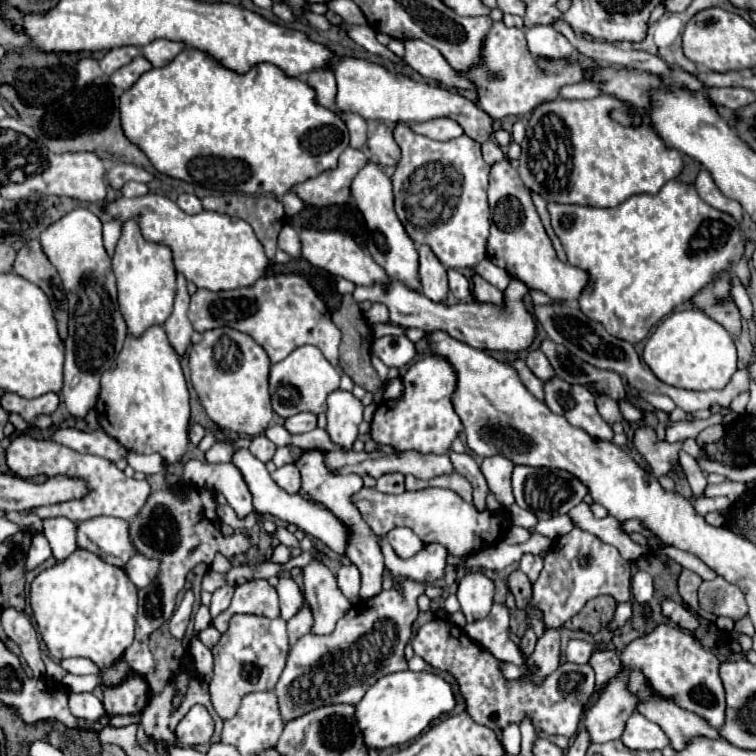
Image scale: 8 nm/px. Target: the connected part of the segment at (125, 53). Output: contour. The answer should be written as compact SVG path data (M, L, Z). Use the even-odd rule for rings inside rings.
M118 46L106 52L106 56L100 60L100 68L104 70L106 76L112 76L118 68L126 66L130 60L134 60L138 54L142 52L142 48L138 46Z

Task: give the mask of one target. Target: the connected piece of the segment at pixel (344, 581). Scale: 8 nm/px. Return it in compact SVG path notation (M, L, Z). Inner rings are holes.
M344 564L338 570L338 586L344 592L344 596L350 598L350 602L356 600L356 596L360 592L360 572L358 572L356 564Z

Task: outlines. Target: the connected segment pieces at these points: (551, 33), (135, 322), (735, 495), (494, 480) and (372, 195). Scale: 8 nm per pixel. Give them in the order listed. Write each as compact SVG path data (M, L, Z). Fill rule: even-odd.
M532 26L526 30L528 50L534 56L546 58L568 58L574 52L574 46L552 26Z
M130 218L122 226L122 236L112 256L112 268L116 274L118 302L128 324L128 332L140 336L150 324L164 324L176 298L176 268L170 246L144 240L138 218Z
M722 482L716 486L708 486L704 496L728 496L732 502L740 500L742 494L746 492L746 484L744 482Z
M502 454L484 458L484 462L480 464L480 470L488 482L488 488L494 492L496 500L506 508L514 504L512 486L510 486L512 468L514 468L514 464L510 460L506 460L506 456L502 456Z
M370 162L362 172L352 182L352 196L358 204L358 210L364 214L366 226L370 230L370 254L378 266L384 268L390 280L404 282L412 290L420 290L420 276L418 276L418 248L416 242L408 236L406 228L396 216L394 210L394 192L392 192L392 182L380 170L378 164Z

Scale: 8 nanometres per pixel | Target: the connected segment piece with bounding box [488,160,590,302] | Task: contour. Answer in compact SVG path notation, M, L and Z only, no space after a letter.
M502 160L492 166L488 200L492 212L492 226L488 236L488 258L496 266L504 268L510 276L522 280L528 288L542 290L554 300L564 300L564 302L578 300L582 290L588 284L590 274L582 268L558 260L552 242L542 226L542 220L532 204L532 198L526 186L522 184L518 172L508 164L508 160Z

